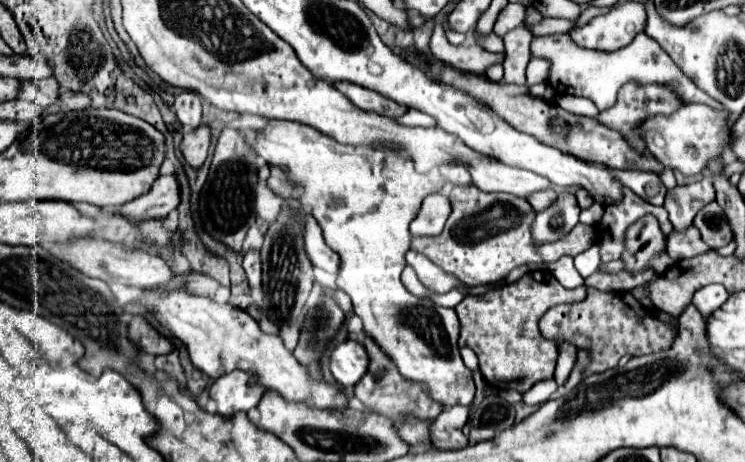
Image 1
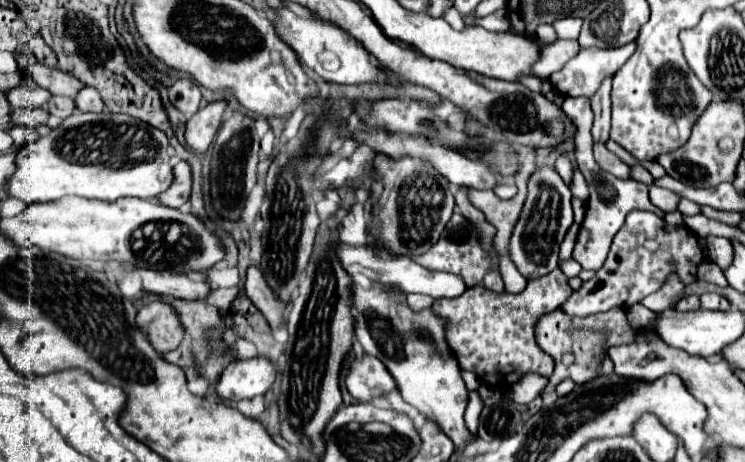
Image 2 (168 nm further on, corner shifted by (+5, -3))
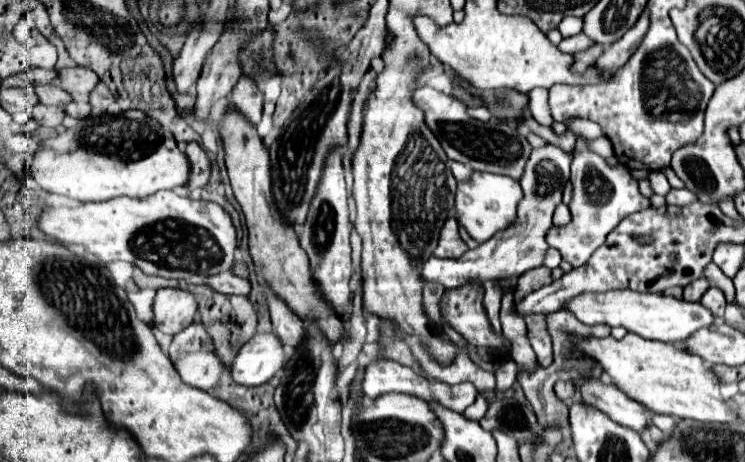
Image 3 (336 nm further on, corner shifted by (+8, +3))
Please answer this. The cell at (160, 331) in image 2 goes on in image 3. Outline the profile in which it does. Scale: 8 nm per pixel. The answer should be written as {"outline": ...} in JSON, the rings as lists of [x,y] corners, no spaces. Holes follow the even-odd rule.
{"outline":[[[162,288],[154,298],[154,322],[152,328],[164,334],[178,334],[194,322],[196,298],[188,290]]]}

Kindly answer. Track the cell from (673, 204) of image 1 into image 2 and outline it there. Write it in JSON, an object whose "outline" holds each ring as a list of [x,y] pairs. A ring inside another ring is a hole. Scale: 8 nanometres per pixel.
{"outline":[[[649,186],[649,198],[657,208],[661,208],[665,212],[675,210],[677,202],[679,202],[679,194],[665,190],[665,188],[657,188],[657,186]]]}

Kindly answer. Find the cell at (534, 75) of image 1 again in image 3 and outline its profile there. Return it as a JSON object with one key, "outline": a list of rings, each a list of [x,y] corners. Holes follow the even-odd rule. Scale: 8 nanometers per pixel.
{"outline":[[[576,34],[576,36],[570,36],[570,38],[564,38],[562,42],[560,42],[560,50],[562,52],[566,52],[566,54],[576,54],[576,52],[580,52],[580,50],[586,50],[588,46],[592,46],[594,42],[588,38],[588,36],[584,36],[584,34]]]}

